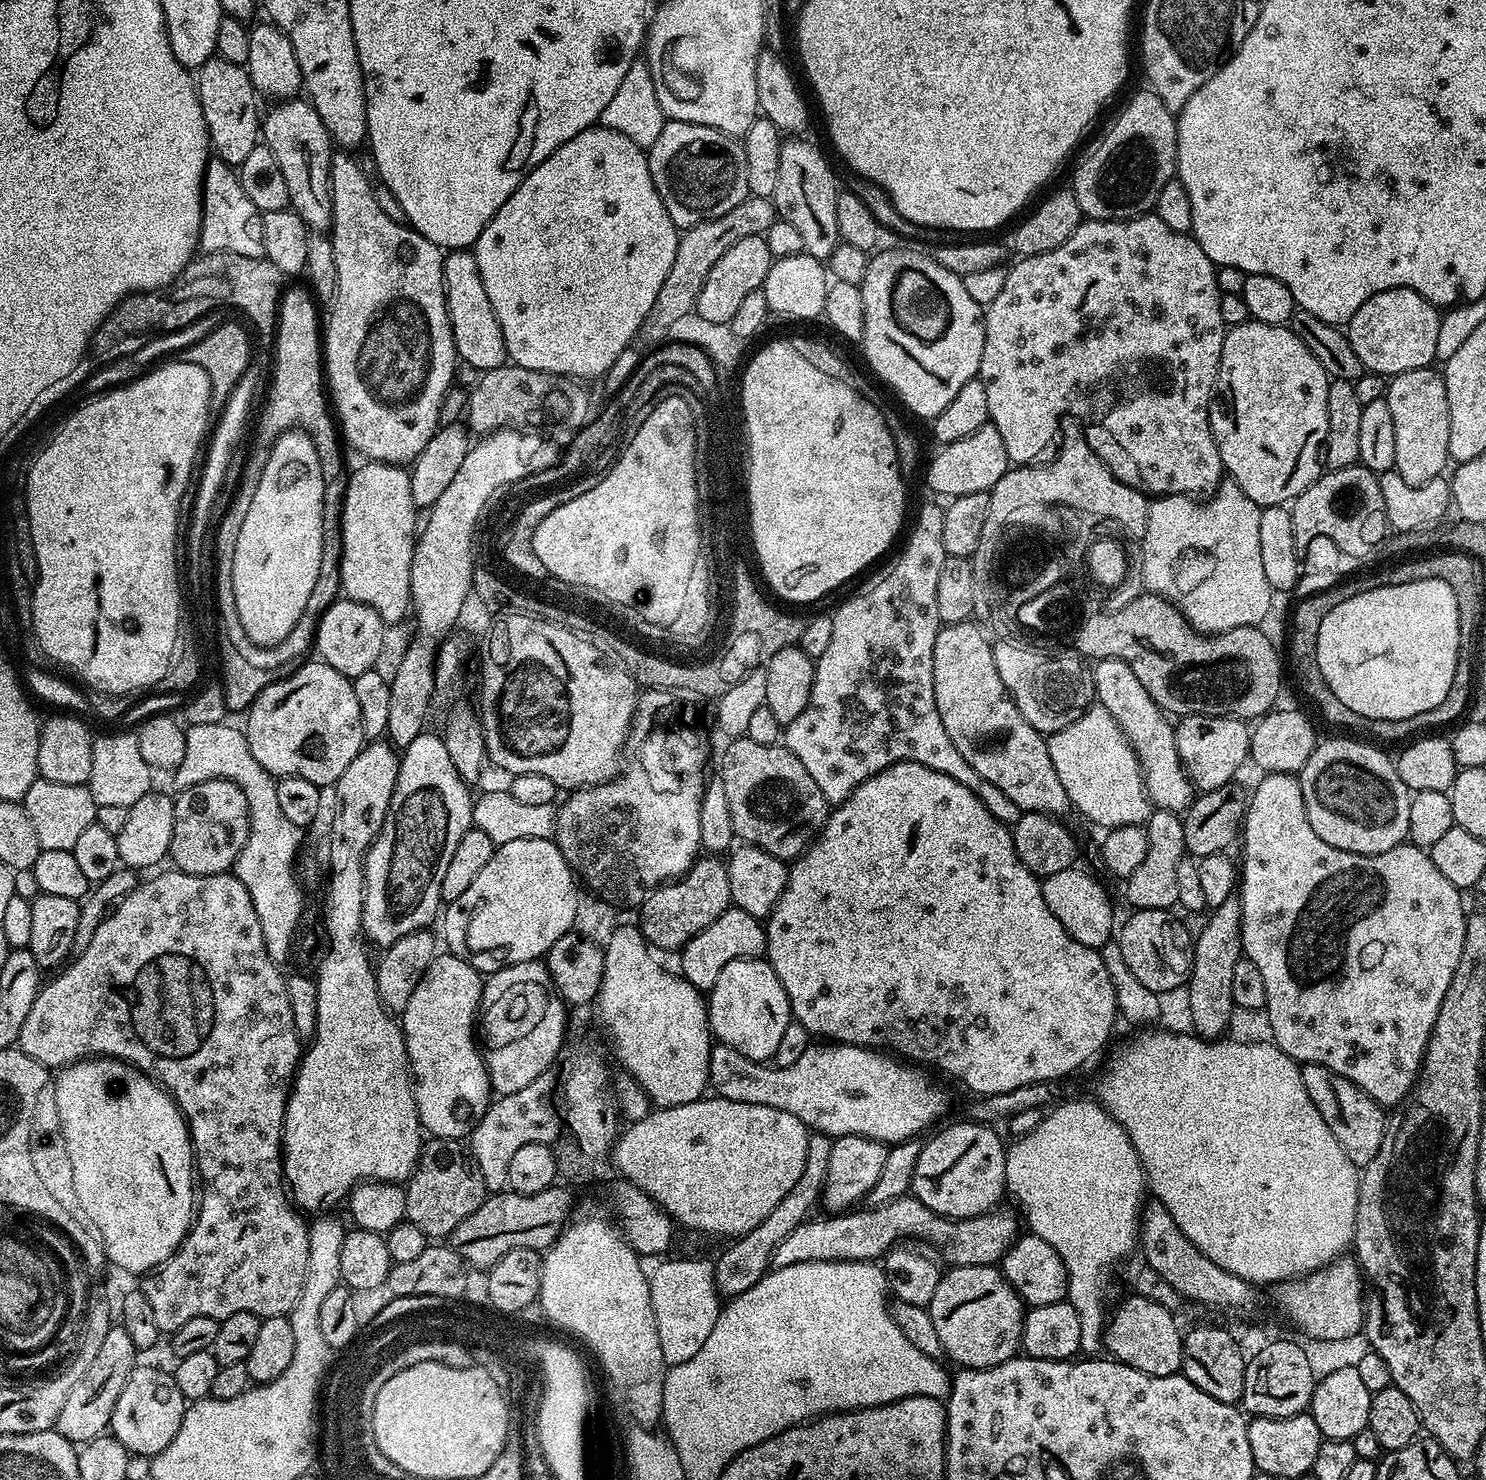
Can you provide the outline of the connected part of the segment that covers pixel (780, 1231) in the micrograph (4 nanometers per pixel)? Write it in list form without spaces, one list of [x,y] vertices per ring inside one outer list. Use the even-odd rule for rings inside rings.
[[[812,1132],[806,1142],[806,1166],[802,1170],[802,1178],[794,1182],[794,1187],[790,1189],[790,1194],[754,1226],[739,1238],[733,1239],[732,1244],[720,1257],[714,1260],[716,1272],[716,1288],[719,1295],[724,1298],[731,1298],[750,1290],[761,1280],[765,1272],[769,1271],[772,1263],[772,1255],[782,1238],[790,1234],[798,1225],[805,1223],[809,1219],[808,1211],[812,1208],[812,1203],[821,1199],[826,1174],[828,1173],[828,1163],[830,1162],[830,1150],[832,1149],[833,1137],[826,1135],[825,1132]]]

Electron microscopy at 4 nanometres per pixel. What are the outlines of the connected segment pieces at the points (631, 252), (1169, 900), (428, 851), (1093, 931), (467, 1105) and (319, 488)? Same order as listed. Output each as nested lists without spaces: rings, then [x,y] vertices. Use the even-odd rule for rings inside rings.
[[[601,126],[582,130],[582,134],[558,146],[558,150],[554,150],[550,158],[533,168],[532,173],[516,187],[514,194],[506,198],[498,214],[490,218],[486,230],[482,230],[474,245],[478,274],[482,274],[482,286],[486,286],[486,294],[490,298],[490,306],[494,306],[498,326],[502,326],[502,338],[506,338],[509,361],[526,370],[570,376],[581,382],[599,381],[610,370],[610,366],[614,366],[614,358],[629,348],[632,339],[643,329],[646,314],[650,314],[650,306],[654,306],[658,290],[662,290],[662,282],[666,282],[666,274],[670,274],[670,266],[674,266],[674,254],[679,241],[676,223],[670,214],[666,214],[666,206],[654,186],[654,178],[650,178],[645,149],[624,134]]]
[[[1156,808],[1146,821],[1148,845],[1146,859],[1138,865],[1138,870],[1130,874],[1123,885],[1124,896],[1132,903],[1133,909],[1169,910],[1178,905],[1178,862],[1185,859],[1184,822],[1177,813]]]
[[[426,730],[414,738],[408,748],[403,749],[398,782],[390,798],[384,825],[364,856],[362,932],[371,943],[373,940],[381,946],[392,945],[412,931],[427,929],[435,916],[437,919],[442,908],[440,891],[442,878],[446,878],[446,866],[450,866],[450,858],[454,858],[454,850],[458,842],[462,842],[462,834],[473,827],[474,796],[468,792],[471,792],[469,785],[464,783],[458,770],[454,770],[454,762],[450,762],[450,753],[446,751],[443,735],[436,733],[435,736],[432,730]]]
[[[1080,866],[1058,870],[1058,874],[1043,877],[1040,889],[1046,906],[1050,906],[1050,914],[1062,922],[1066,934],[1070,934],[1074,942],[1082,942],[1082,946],[1100,950],[1111,936],[1113,939],[1112,900],[1107,890],[1090,873],[1083,872]]]
[[[451,954],[443,955],[437,955],[429,962],[421,980],[414,987],[414,992],[410,994],[410,1000],[402,1013],[402,1027],[421,1129],[432,1138],[463,1141],[471,1136],[472,1127],[488,1109],[490,1097],[493,1095],[484,1058],[474,1035],[480,1006],[482,976],[474,966],[470,966],[462,958]]]
[[[284,430],[272,442],[268,451],[268,461],[262,470],[258,490],[234,546],[234,566],[232,585],[234,586],[234,606],[238,610],[240,631],[256,644],[274,646],[282,642],[294,630],[302,610],[310,602],[310,593],[318,582],[322,566],[322,546],[324,545],[324,479],[318,450],[312,437],[304,430]]]

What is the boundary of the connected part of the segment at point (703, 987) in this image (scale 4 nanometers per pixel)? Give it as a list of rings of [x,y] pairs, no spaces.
[[[735,906],[727,908],[706,930],[694,934],[690,942],[679,949],[680,968],[679,975],[688,980],[690,986],[694,986],[701,994],[712,991],[714,982],[718,982],[718,974],[722,969],[735,960],[755,960],[765,955],[768,946],[768,933],[765,925],[759,919],[746,910]]]

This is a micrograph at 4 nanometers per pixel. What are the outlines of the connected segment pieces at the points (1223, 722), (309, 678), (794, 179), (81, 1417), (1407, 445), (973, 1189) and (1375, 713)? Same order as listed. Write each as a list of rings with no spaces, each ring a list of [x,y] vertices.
[[[1194,714],[1181,716],[1174,724],[1176,733],[1174,742],[1178,750],[1178,758],[1184,767],[1184,773],[1190,778],[1193,789],[1200,792],[1218,790],[1218,786],[1226,786],[1237,779],[1236,771],[1250,760],[1250,742],[1252,733],[1249,725],[1236,716],[1211,716],[1210,714]]]
[[[319,658],[303,664],[299,665],[301,668],[297,672],[289,671],[285,680],[277,678],[265,686],[257,694],[252,707],[247,709],[246,735],[250,754],[254,754],[254,758],[258,758],[258,766],[262,766],[274,778],[297,776],[306,778],[306,782],[332,786],[366,743],[362,734],[362,714],[358,714],[358,698],[354,698],[349,677],[338,674],[338,670]]]
[[[804,138],[781,139],[778,182],[774,185],[774,194],[770,199],[776,208],[777,217],[798,229],[804,251],[816,260],[826,262],[842,243],[836,213],[838,185],[827,158],[810,141],[800,139]]]
[[[114,1326],[106,1334],[102,1346],[98,1346],[98,1354],[94,1354],[94,1362],[86,1366],[80,1380],[70,1386],[70,1394],[66,1394],[66,1402],[62,1402],[62,1410],[58,1410],[55,1431],[61,1432],[73,1445],[85,1444],[95,1436],[103,1436],[109,1431],[114,1402],[118,1402],[118,1394],[122,1394],[122,1386],[126,1386],[126,1378],[137,1367],[138,1351],[130,1340],[124,1327]]]
[[[1429,366],[1418,370],[1406,370],[1391,377],[1386,384],[1386,399],[1390,414],[1394,418],[1394,471],[1410,486],[1422,486],[1435,476],[1441,475],[1449,467],[1450,457],[1450,406],[1446,402],[1446,382],[1435,367]]]
[[[971,1122],[972,1124],[952,1124],[941,1132],[933,1131],[927,1141],[920,1145],[918,1162],[914,1166],[911,1195],[915,1196],[930,1210],[934,1210],[947,1220],[969,1220],[993,1211],[1005,1199],[1006,1189],[1006,1144],[1000,1141],[1000,1136],[995,1132],[995,1127],[984,1122]]]
[[[1428,580],[1408,582],[1405,585],[1384,585],[1380,589],[1369,590],[1347,598],[1346,602],[1334,606],[1326,618],[1322,618],[1322,626],[1318,629],[1318,670],[1322,670],[1322,678],[1330,690],[1334,690],[1334,698],[1342,702],[1342,706],[1350,706],[1356,712],[1368,712],[1371,720],[1405,720],[1416,714],[1425,713],[1446,698],[1451,683],[1454,681],[1456,663],[1459,658],[1459,610],[1454,590],[1445,581]]]

